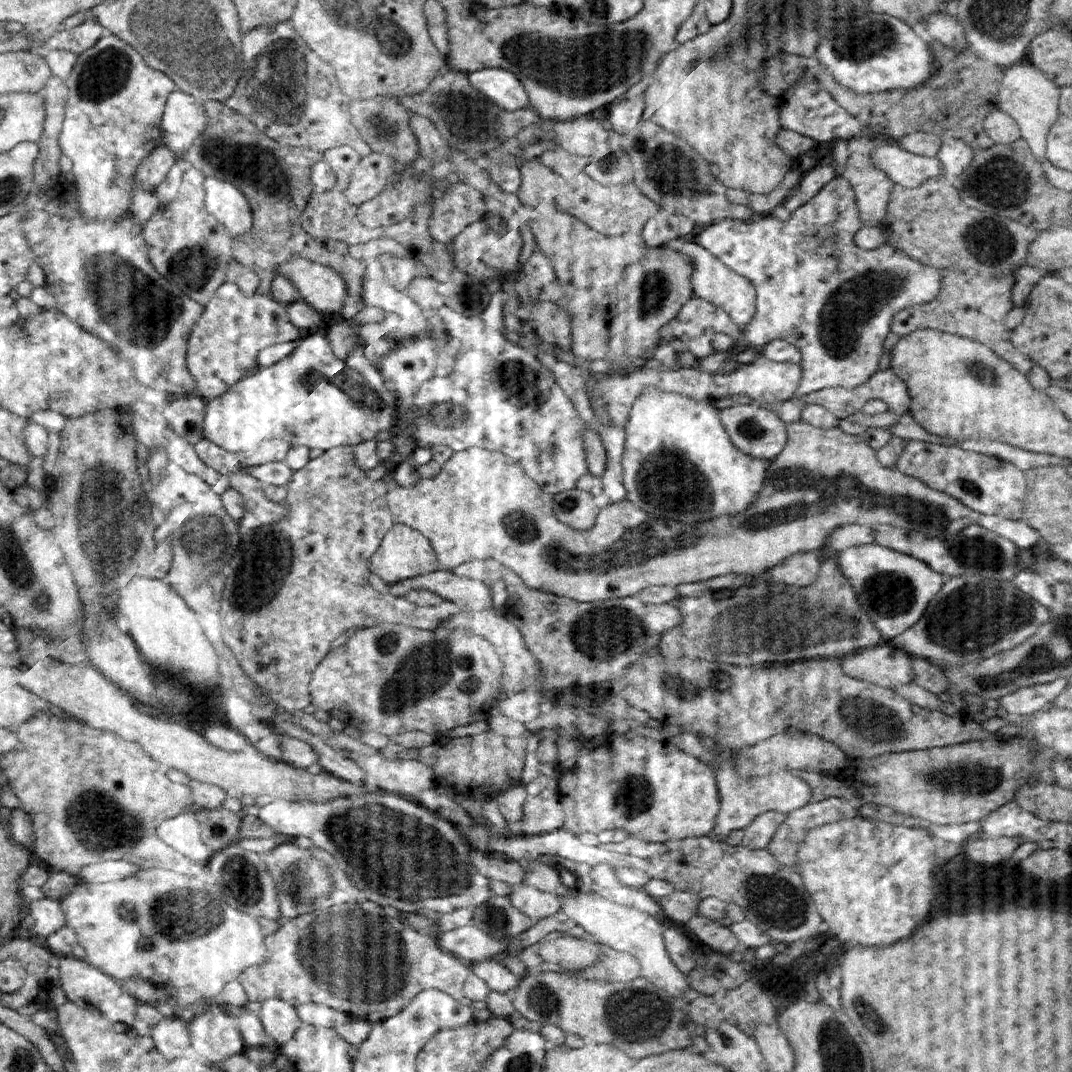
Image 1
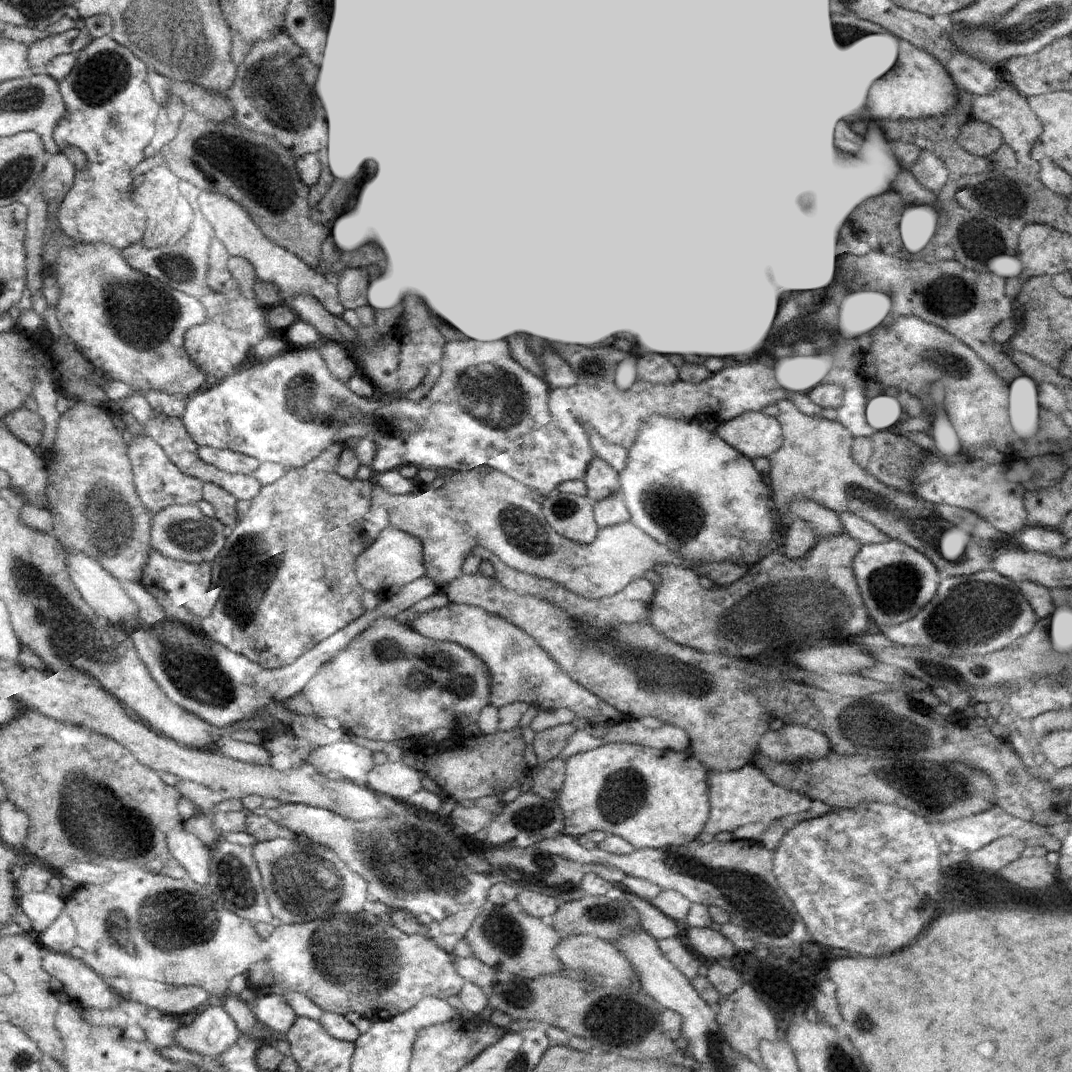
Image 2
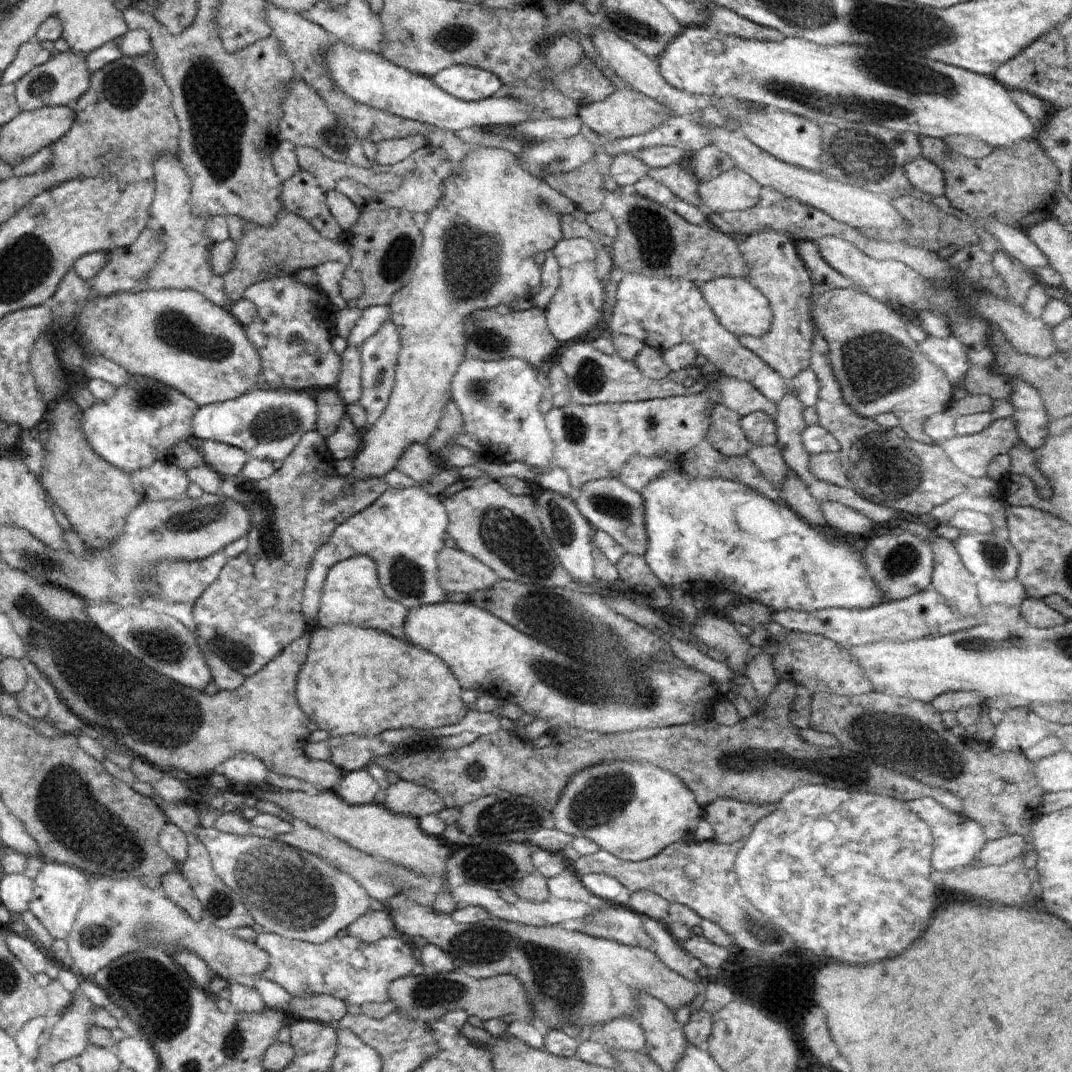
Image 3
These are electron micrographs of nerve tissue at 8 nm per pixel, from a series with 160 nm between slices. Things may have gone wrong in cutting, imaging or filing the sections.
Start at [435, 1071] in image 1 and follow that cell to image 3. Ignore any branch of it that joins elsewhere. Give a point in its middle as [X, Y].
[405, 1045]

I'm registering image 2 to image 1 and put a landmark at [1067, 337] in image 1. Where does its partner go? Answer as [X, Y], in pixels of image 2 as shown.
[1067, 340]

